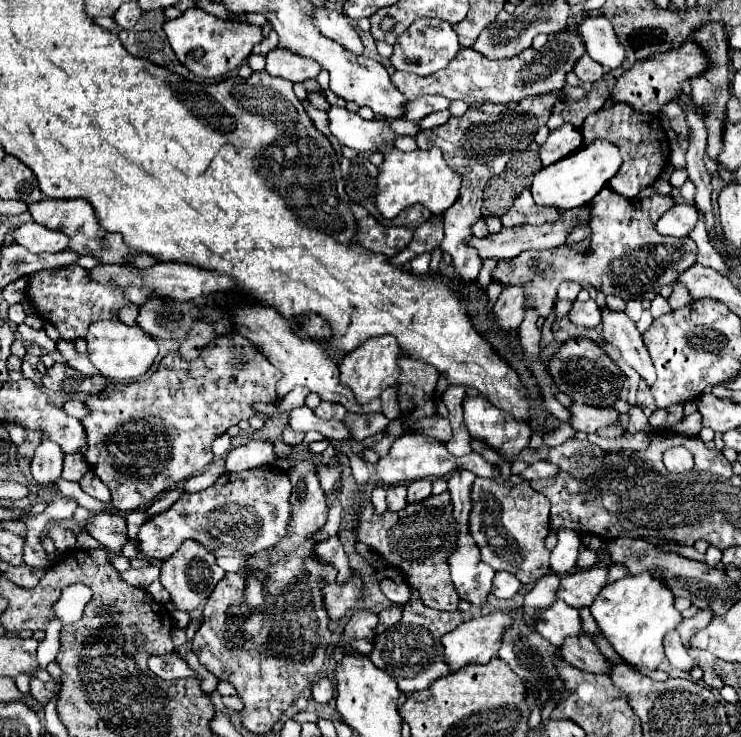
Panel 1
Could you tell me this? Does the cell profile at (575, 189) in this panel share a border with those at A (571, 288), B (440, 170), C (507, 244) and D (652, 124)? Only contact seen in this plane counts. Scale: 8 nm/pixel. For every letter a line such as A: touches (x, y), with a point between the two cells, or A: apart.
A: apart
B: apart
C: touches (574, 208)
D: touches (616, 147)

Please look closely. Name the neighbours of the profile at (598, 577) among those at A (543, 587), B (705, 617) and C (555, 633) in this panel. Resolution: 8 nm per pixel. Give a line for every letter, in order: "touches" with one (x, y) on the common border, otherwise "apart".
A: touches (557, 587)
B: apart
C: touches (567, 603)

